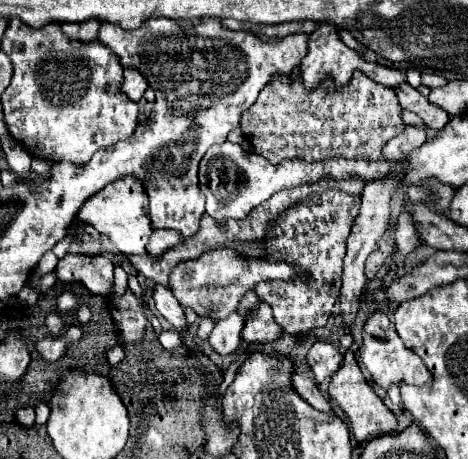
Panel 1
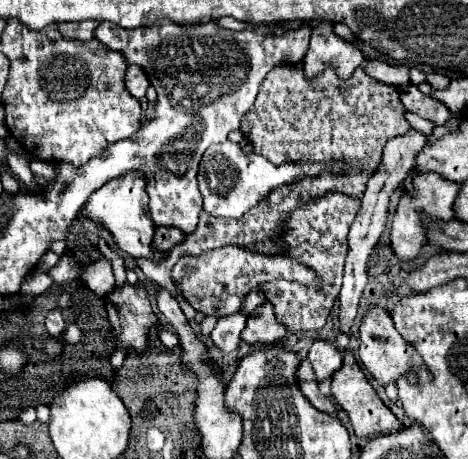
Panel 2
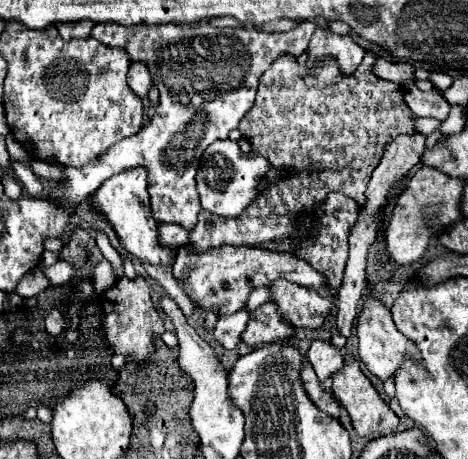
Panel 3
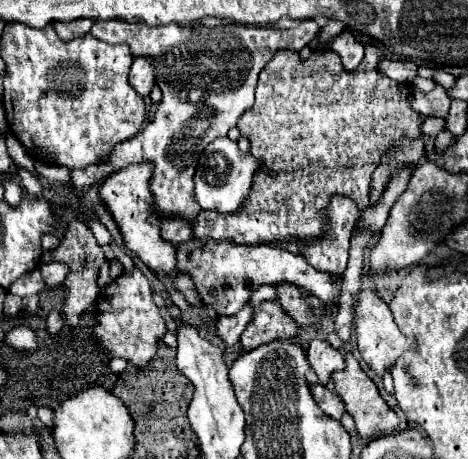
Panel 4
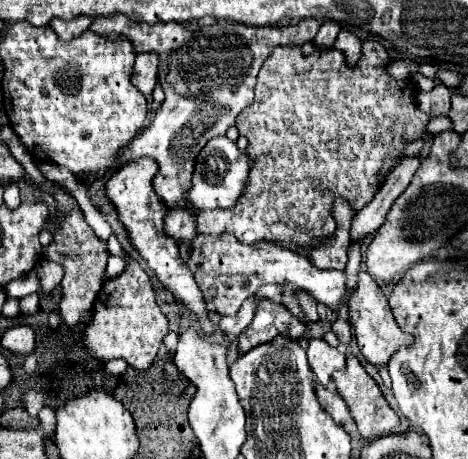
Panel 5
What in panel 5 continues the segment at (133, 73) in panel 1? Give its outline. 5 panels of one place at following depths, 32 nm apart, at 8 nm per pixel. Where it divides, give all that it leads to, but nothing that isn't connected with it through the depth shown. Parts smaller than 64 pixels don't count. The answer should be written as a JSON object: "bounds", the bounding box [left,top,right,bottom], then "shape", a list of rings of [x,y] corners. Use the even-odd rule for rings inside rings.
{"bounds":[132,54,158,96],"shape":[[[138,54],[136,64],[132,68],[132,84],[144,94],[150,96],[156,86],[156,72],[158,70],[158,56],[156,54]]]}

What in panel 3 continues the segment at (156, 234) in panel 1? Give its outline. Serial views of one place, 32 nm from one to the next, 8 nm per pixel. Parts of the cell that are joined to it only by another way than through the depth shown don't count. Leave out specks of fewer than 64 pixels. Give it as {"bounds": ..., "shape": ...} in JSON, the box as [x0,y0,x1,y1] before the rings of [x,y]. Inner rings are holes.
{"bounds":[158,224,188,248],"shape":[[[160,224],[158,228],[158,240],[170,248],[178,248],[188,242],[188,232],[184,232],[182,226],[174,224]]]}

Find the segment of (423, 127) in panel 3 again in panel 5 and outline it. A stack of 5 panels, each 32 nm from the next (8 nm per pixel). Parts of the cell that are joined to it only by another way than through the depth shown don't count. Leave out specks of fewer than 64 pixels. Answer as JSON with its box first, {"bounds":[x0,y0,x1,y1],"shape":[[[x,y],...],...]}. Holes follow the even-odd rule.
{"bounds":[426,118,452,136],"shape":[[[430,118],[428,124],[426,124],[426,134],[434,136],[434,134],[438,134],[440,130],[448,130],[450,126],[452,126],[452,124],[450,124],[448,118]]]}

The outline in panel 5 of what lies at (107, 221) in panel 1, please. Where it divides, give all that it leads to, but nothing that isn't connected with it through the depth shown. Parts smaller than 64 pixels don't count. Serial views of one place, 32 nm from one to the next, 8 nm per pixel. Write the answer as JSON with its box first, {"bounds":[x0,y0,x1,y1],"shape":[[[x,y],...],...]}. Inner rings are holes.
{"bounds":[104,158,216,336],"shape":[[[140,158],[136,162],[130,162],[110,176],[110,180],[104,186],[104,192],[110,198],[112,206],[116,208],[118,220],[122,222],[132,248],[140,252],[142,260],[146,260],[148,266],[156,272],[158,280],[166,286],[166,290],[172,292],[174,296],[178,296],[184,302],[184,306],[198,316],[198,324],[200,324],[202,332],[210,336],[216,330],[216,326],[208,318],[208,310],[206,310],[202,292],[200,292],[198,284],[194,282],[192,272],[182,264],[182,260],[178,256],[176,240],[172,240],[164,234],[166,208],[160,204],[160,200],[156,198],[156,192],[152,188],[152,178],[156,176],[156,168],[158,168],[158,164],[150,158]]]}

